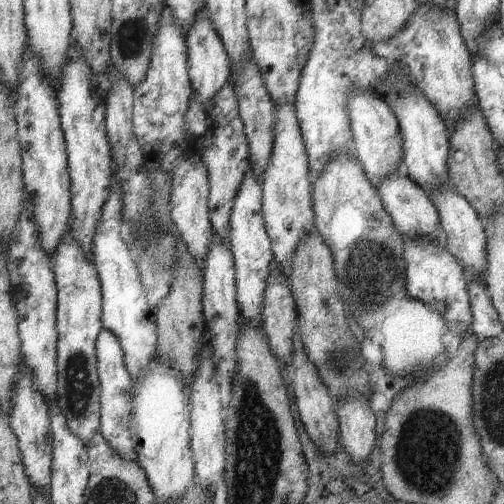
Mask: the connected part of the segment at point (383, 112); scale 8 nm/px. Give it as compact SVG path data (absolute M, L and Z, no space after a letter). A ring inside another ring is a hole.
M355 93L347 100L355 159L362 166L366 179L373 186L377 186L382 178L396 172L397 164L402 160L402 138L398 122L389 106L377 96Z

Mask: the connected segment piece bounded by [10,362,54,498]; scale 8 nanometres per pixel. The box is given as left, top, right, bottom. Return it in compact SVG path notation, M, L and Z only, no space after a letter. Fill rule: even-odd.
M23 362L20 380L16 387L16 398L14 399L14 409L10 416L10 422L20 442L20 449L24 458L24 465L28 471L29 480L35 486L39 495L49 495L50 498L53 474L52 464L54 461L54 434L49 411L48 400L38 390L31 369Z

